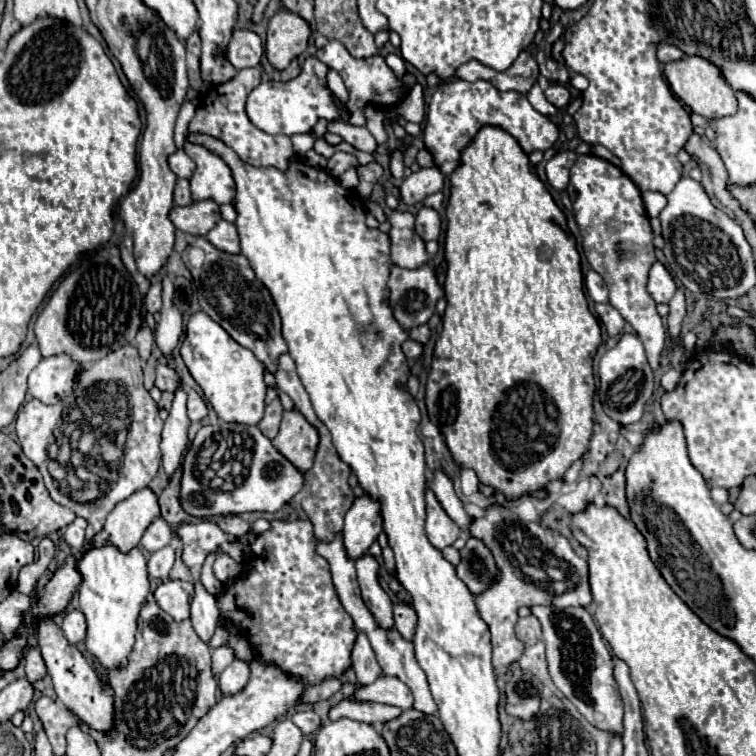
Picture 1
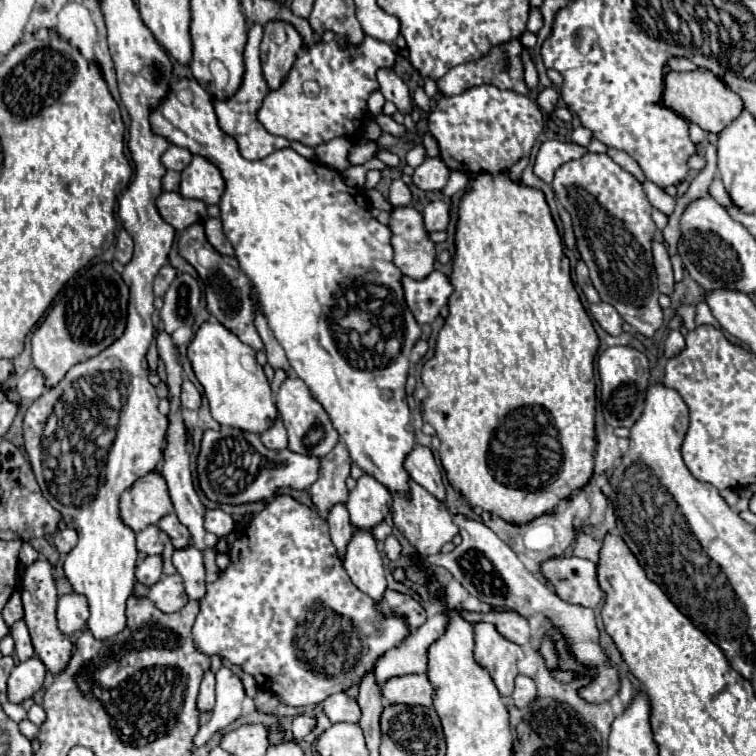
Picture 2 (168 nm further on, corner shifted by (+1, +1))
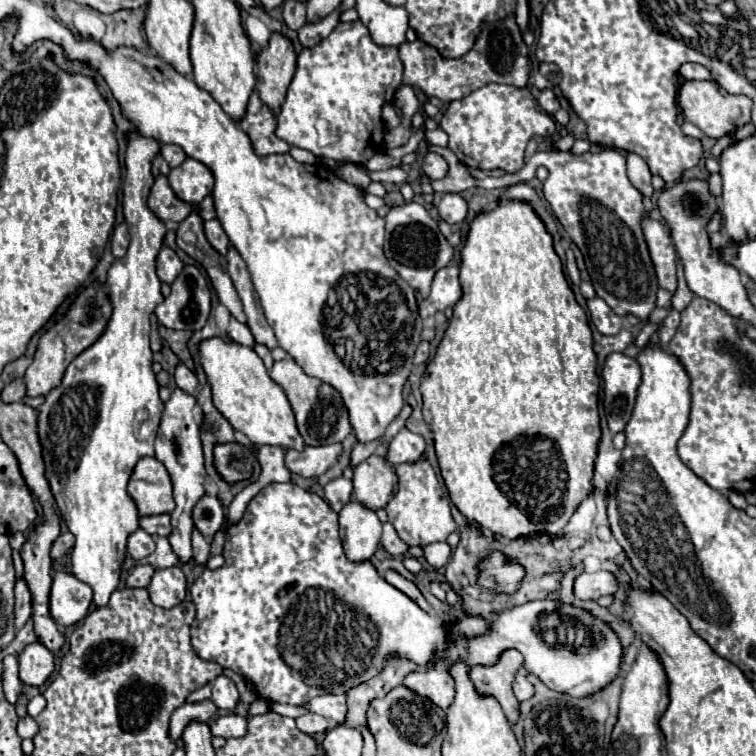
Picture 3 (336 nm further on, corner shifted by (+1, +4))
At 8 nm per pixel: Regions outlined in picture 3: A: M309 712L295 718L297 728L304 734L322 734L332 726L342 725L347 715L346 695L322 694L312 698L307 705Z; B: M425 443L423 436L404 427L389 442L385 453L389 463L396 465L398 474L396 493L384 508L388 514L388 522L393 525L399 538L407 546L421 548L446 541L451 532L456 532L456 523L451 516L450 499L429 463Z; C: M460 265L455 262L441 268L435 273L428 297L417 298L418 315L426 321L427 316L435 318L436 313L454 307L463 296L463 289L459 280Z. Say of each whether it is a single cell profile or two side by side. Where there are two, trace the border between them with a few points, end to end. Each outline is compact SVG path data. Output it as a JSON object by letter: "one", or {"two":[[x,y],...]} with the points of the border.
{"A":{"two":[[309,711],[324,716],[333,725]]},"B":{"two":[[424,452],[419,459],[396,465]]},"C":"one"}

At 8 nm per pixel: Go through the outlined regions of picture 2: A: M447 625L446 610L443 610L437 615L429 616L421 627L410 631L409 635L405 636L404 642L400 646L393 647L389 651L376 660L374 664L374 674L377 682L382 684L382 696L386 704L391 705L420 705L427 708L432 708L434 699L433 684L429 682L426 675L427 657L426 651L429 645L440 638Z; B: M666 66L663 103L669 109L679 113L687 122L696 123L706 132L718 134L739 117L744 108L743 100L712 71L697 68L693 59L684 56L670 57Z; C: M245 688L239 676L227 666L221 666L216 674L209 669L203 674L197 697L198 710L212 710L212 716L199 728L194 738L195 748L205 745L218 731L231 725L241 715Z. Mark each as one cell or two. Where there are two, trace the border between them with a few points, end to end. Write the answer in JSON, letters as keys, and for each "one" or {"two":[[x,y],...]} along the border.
{"A":{"two":[[425,674],[400,674],[389,678],[382,684]]},"B":{"two":[[696,68],[684,71],[667,69]]},"C":{"two":[[216,674],[214,676],[215,702],[212,710]]}}

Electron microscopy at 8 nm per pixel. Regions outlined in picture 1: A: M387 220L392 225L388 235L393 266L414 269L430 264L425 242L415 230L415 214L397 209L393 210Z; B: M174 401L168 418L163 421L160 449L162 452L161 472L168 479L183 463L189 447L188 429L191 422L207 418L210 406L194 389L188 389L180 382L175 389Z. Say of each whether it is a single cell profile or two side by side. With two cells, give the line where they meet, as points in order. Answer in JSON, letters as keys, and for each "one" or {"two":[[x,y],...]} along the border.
{"A":"one","B":{"two":[[187,390],[186,414],[191,421]]}}

